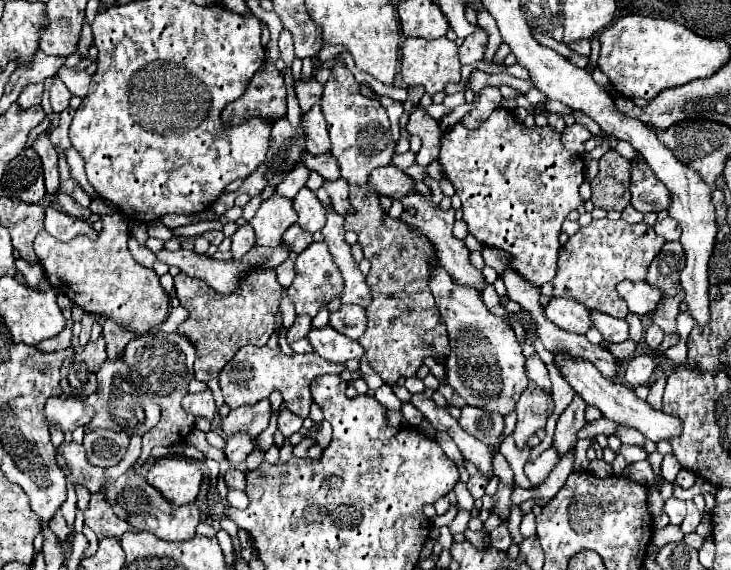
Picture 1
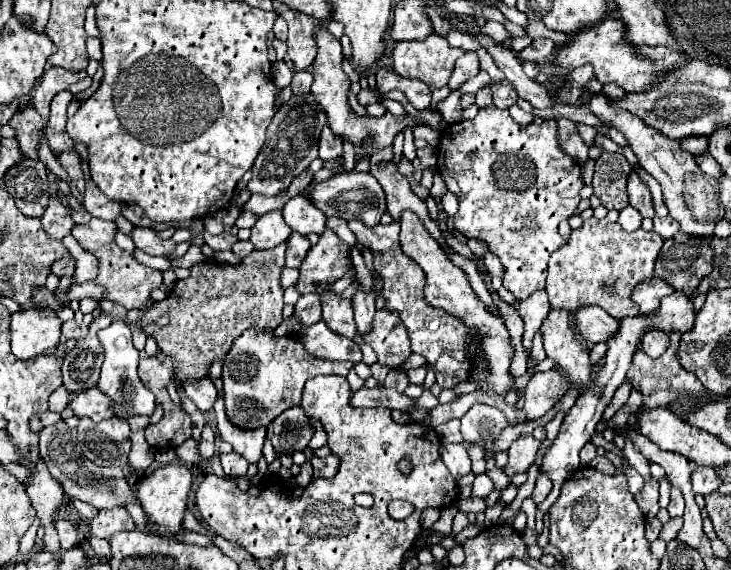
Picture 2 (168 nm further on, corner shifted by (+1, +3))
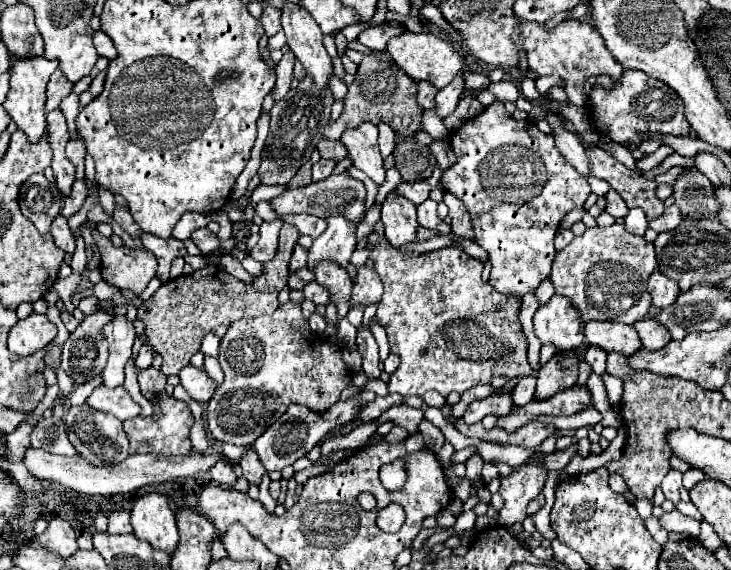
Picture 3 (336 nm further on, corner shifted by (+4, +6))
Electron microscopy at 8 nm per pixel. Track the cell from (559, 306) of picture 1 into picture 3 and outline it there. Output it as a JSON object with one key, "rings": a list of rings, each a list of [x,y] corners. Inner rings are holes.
{"rings":[[[587,322],[585,338],[589,344],[603,348],[605,352],[617,352],[631,356],[641,350],[641,338],[637,336],[635,326],[619,322]]]}

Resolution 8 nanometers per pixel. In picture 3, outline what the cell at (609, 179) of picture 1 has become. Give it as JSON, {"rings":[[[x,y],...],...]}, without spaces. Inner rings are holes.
{"rings":[[[609,190],[605,198],[607,198],[607,206],[605,206],[605,210],[607,210],[613,218],[625,218],[625,216],[627,216],[629,208],[627,208],[625,202],[621,200],[621,196],[617,196],[615,190]]]}

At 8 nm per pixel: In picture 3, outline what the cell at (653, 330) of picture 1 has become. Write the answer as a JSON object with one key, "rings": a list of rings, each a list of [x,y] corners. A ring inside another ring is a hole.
{"rings":[[[653,318],[637,322],[635,328],[637,328],[639,336],[641,336],[643,348],[659,350],[659,348],[663,348],[665,344],[669,344],[669,340],[671,340],[669,330],[663,328],[663,324],[657,324],[657,320],[653,320]]]}

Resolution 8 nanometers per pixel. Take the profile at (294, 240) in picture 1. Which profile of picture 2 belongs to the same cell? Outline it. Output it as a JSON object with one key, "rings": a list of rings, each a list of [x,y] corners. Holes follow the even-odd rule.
{"rings":[[[292,233],[288,237],[286,245],[288,245],[288,249],[286,249],[286,267],[296,267],[298,269],[300,263],[302,263],[302,259],[304,259],[304,255],[310,249],[310,241],[304,235]]]}

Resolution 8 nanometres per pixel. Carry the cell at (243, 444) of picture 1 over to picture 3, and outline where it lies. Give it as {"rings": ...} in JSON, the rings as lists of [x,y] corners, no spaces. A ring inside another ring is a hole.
{"rings":[[[221,462],[221,464],[215,464],[215,466],[213,466],[213,470],[211,470],[211,480],[217,482],[219,486],[223,486],[223,488],[233,488],[237,476],[235,476],[231,464]]]}

